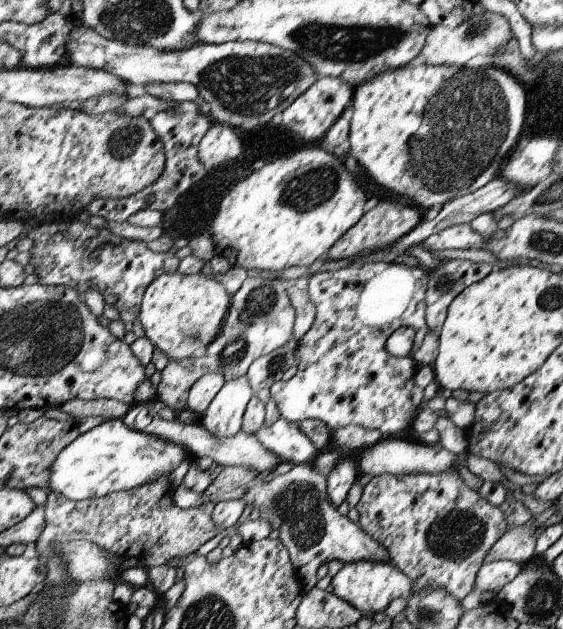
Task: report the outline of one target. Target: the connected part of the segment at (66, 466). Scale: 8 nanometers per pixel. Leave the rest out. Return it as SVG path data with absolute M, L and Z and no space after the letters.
M121 418L109 419L81 434L59 452L51 464L47 490L72 501L101 498L115 491L131 490L147 482L155 482L159 476L169 476L189 457L190 453L175 442L133 430Z

